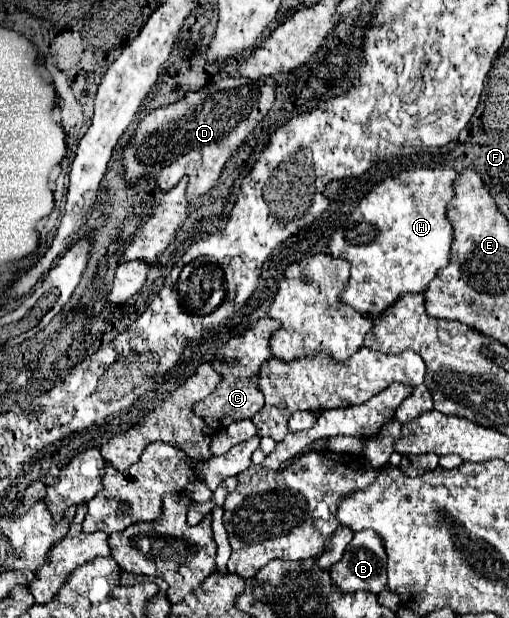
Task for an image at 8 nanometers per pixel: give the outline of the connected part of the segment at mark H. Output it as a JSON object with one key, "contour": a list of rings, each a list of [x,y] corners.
{"contour":[[[405,169],[395,177],[387,177],[379,185],[375,185],[351,211],[349,221],[351,229],[345,233],[333,233],[329,241],[329,253],[333,257],[347,259],[351,263],[351,279],[347,289],[343,291],[343,301],[351,305],[355,311],[363,315],[371,315],[379,319],[401,295],[407,293],[423,293],[427,285],[435,279],[437,271],[445,267],[451,259],[451,241],[453,227],[447,217],[447,205],[453,199],[453,181],[457,173],[455,169]]]}

